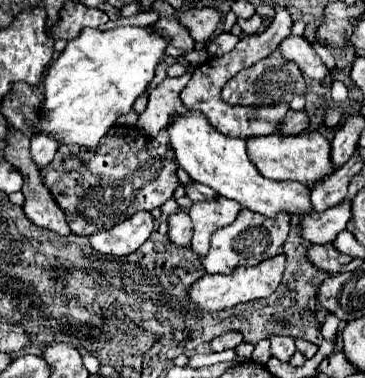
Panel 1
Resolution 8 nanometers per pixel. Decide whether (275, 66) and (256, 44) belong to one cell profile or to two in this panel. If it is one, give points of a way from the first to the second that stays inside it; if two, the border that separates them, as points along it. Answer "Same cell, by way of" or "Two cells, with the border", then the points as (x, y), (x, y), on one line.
Two cells, with the border (277, 51), (265, 57), (262, 61), (255, 63), (252, 67), (239, 71), (237, 75), (225, 83), (223, 89)

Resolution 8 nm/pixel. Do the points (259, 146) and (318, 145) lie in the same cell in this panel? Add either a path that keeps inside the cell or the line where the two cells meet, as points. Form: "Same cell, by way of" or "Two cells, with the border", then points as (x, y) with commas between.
Same cell, by way of (288, 150)

